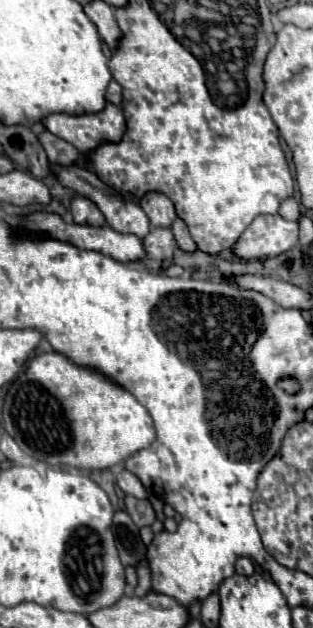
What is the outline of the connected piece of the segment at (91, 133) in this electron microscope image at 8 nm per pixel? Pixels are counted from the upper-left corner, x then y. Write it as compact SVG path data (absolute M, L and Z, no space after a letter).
M107 104L105 110L97 114L51 114L43 124L51 134L67 140L83 154L93 152L101 144L119 142L127 128L123 110L115 104Z

